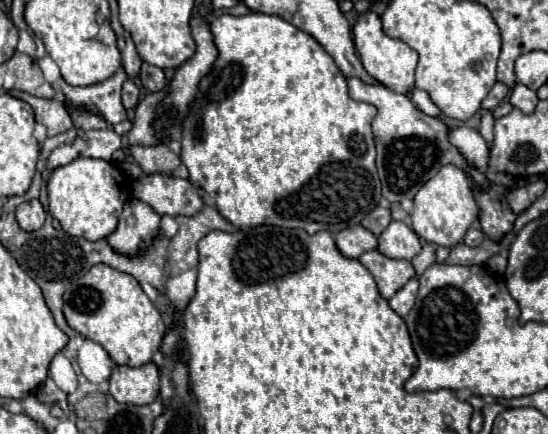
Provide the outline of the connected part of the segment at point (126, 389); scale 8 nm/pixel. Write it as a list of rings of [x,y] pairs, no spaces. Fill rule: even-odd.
[[[155,363],[143,367],[117,365],[109,377],[109,393],[117,403],[149,405],[159,395],[159,369]]]

